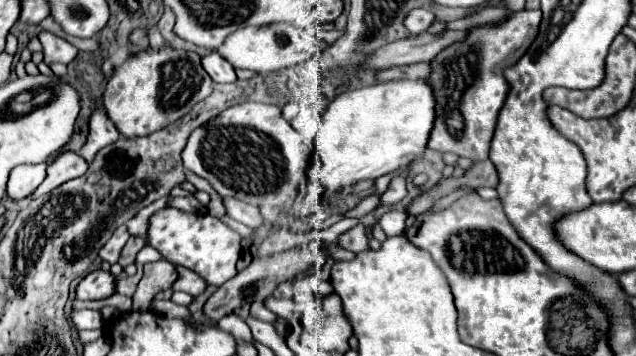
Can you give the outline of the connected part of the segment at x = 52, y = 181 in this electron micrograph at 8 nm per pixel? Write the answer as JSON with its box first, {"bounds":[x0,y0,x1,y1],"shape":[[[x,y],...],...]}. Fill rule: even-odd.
{"bounds":[28,151,88,199],"shape":[[[66,151],[66,153],[58,155],[58,157],[52,161],[52,165],[48,165],[48,175],[46,175],[46,179],[42,181],[42,185],[40,185],[28,199],[36,199],[36,197],[40,197],[40,195],[44,195],[44,193],[50,193],[52,189],[60,187],[62,183],[84,175],[86,169],[88,169],[88,163],[86,163],[82,157],[78,157],[76,153]]]}

